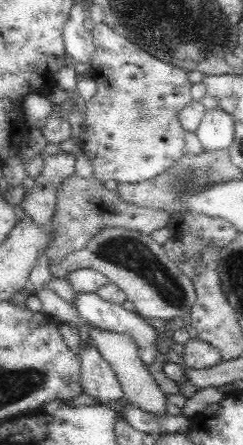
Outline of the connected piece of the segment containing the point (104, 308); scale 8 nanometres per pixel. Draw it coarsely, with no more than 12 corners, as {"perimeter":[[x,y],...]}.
{"perimeter":[[74,292],[74,310],[96,328],[136,341],[150,366],[156,330],[97,292]]}

